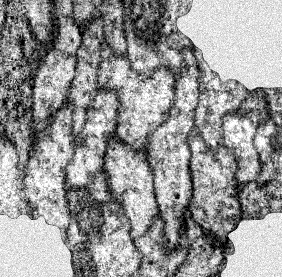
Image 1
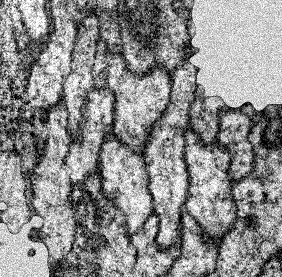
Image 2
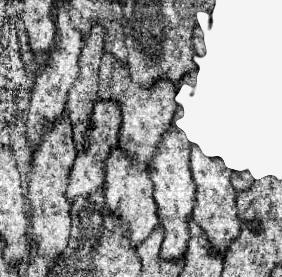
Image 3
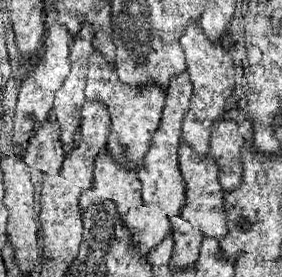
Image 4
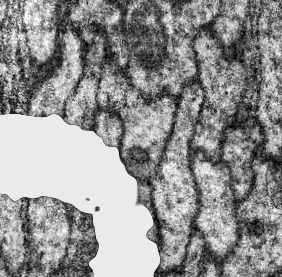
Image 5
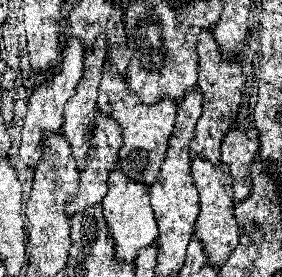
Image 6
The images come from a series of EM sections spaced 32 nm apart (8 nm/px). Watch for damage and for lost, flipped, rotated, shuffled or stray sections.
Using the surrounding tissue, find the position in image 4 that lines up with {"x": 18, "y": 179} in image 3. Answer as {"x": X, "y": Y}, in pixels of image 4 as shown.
{"x": 30, "y": 182}

